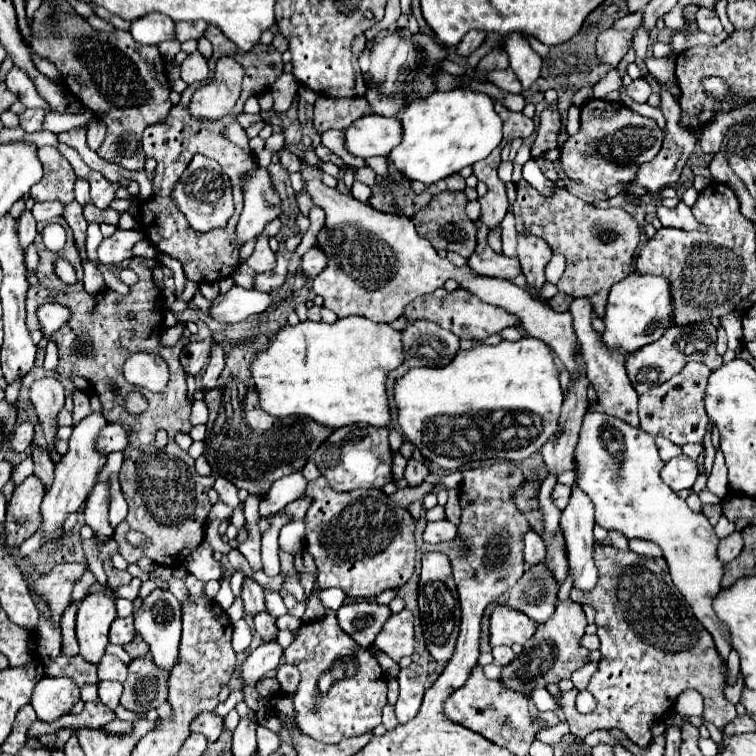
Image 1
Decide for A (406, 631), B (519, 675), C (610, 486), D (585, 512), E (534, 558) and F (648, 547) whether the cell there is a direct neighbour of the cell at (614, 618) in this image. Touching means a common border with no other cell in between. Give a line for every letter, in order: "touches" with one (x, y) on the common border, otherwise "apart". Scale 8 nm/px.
A: apart
B: touches (575, 601)
C: touches (692, 610)
D: touches (597, 576)
E: apart
F: touches (643, 555)

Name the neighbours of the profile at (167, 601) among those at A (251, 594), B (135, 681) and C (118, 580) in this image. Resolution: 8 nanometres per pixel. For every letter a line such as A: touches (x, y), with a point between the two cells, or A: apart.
A: apart
B: touches (156, 663)
C: apart

